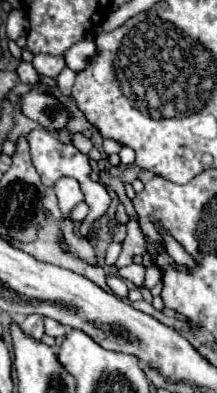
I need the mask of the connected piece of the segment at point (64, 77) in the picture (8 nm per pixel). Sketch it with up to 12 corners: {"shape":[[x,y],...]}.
{"shape":[[65,67],[57,83],[63,95],[71,95],[75,71]]}

